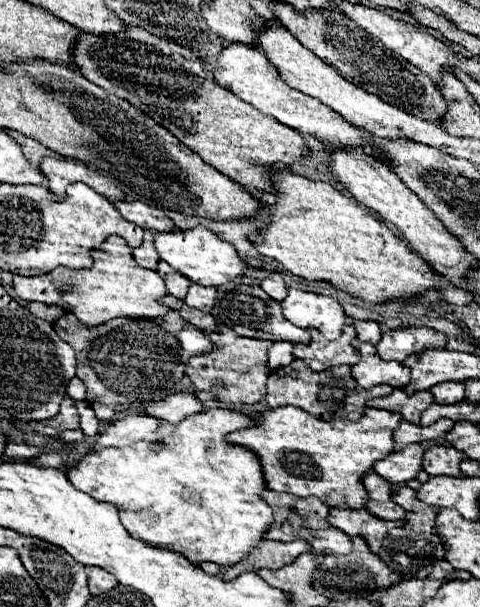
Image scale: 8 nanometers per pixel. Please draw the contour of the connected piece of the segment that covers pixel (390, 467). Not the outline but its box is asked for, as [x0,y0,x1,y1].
[374,444,426,484]

